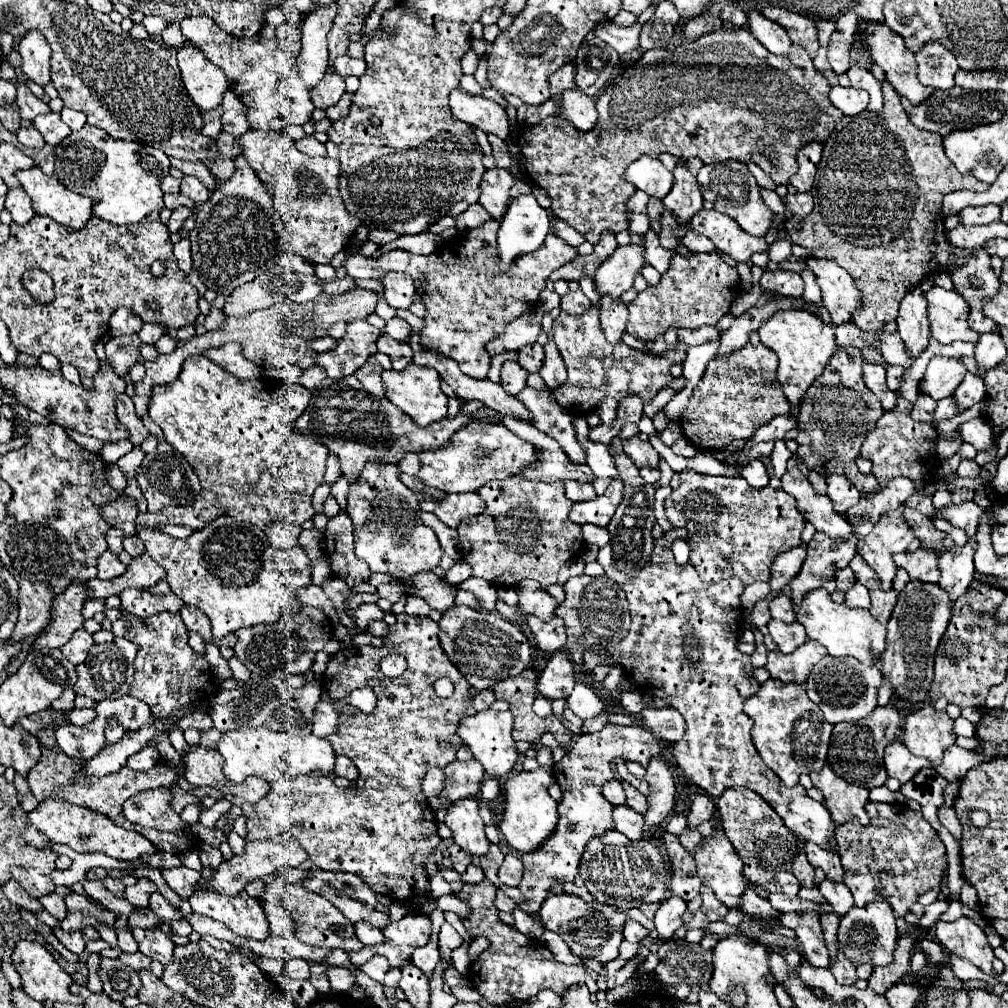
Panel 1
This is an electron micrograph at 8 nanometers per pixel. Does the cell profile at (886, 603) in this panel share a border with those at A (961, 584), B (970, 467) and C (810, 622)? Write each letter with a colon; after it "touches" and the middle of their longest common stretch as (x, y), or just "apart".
A: apart
B: apart
C: touches (876, 618)

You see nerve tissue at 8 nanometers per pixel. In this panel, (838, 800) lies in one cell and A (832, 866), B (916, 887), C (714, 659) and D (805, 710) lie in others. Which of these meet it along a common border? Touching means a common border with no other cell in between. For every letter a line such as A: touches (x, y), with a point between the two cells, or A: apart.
A: apart
B: touches (859, 820)
C: touches (829, 813)
D: touches (819, 770)

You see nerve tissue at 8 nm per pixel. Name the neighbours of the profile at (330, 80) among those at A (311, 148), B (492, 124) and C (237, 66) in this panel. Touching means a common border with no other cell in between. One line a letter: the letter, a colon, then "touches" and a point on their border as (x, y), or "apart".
A: apart
B: apart
C: touches (311, 99)

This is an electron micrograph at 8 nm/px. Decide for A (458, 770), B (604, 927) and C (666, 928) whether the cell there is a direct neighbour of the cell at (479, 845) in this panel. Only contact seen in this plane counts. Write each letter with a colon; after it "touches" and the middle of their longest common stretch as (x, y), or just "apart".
A: touches (462, 798)
B: apart
C: apart

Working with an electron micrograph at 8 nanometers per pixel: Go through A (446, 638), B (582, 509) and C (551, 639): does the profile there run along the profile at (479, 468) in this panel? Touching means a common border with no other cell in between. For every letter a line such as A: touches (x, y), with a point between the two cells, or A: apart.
A: apart
B: apart
C: apart

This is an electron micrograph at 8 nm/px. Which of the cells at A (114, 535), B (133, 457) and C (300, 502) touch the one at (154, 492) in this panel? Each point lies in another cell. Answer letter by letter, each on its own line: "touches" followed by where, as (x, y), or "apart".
A: apart
B: touches (139, 465)
C: touches (195, 474)

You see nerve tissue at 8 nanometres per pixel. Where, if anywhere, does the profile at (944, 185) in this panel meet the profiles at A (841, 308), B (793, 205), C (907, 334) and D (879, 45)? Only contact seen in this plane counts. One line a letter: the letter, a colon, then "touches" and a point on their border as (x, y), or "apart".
A: touches (849, 274)
B: touches (810, 212)
C: touches (900, 300)
D: touches (893, 87)

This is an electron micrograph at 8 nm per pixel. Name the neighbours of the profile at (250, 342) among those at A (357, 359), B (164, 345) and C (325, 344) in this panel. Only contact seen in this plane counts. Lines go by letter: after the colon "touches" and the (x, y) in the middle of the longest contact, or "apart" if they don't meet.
A: touches (356, 319)
B: touches (171, 352)
C: touches (317, 337)

